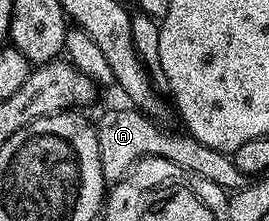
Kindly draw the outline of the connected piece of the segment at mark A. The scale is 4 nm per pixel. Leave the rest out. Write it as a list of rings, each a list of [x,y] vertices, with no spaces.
[[[135,107],[129,109],[109,109],[100,119],[96,120],[96,131],[98,133],[99,152],[101,153],[101,165],[103,169],[103,178],[107,181],[116,181],[123,179],[133,170],[133,164],[144,158],[144,156],[161,156],[173,161],[180,170],[196,171],[201,173],[201,177],[209,177],[209,181],[221,185],[224,191],[234,193],[244,186],[245,176],[241,169],[237,169],[234,160],[226,152],[211,150],[208,146],[201,145],[195,138],[186,132],[175,133],[159,127],[153,123],[150,116],[147,116],[142,110]]]

